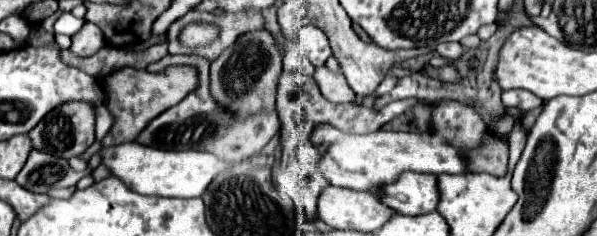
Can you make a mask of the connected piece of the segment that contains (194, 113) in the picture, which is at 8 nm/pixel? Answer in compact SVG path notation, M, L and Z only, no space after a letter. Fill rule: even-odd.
M164 56L162 60L150 64L146 70L156 72L156 70L166 70L170 66L192 66L198 70L198 88L192 90L180 104L168 108L160 116L156 116L136 138L138 144L152 146L152 148L172 148L172 150L204 150L212 152L222 160L248 160L254 154L258 154L268 140L278 132L278 116L276 114L262 114L262 118L230 118L230 114L222 114L218 106L214 106L210 92L208 92L208 62L198 56ZM156 134L158 134L158 144L156 144Z

